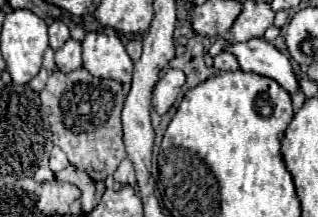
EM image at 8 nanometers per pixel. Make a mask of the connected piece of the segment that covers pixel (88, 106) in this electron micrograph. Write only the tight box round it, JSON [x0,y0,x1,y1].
[39,68,125,180]

